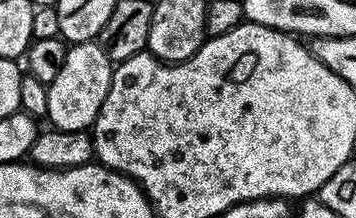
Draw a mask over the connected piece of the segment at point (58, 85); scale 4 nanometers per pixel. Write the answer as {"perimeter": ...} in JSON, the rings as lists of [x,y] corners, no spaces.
{"perimeter":[[[97,42],[69,45],[64,67],[56,77],[56,82],[48,86],[48,110],[45,119],[60,130],[84,132],[93,129],[100,114],[100,106],[104,106],[114,70],[115,65]]]}

